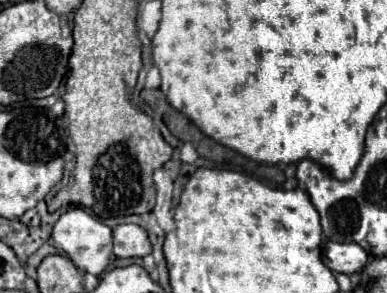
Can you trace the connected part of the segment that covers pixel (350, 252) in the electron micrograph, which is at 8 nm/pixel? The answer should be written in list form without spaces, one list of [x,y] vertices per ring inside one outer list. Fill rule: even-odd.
[[[328,242],[324,246],[324,264],[334,272],[342,272],[348,276],[360,274],[368,264],[368,260],[370,260],[368,252],[356,242],[350,244]]]

